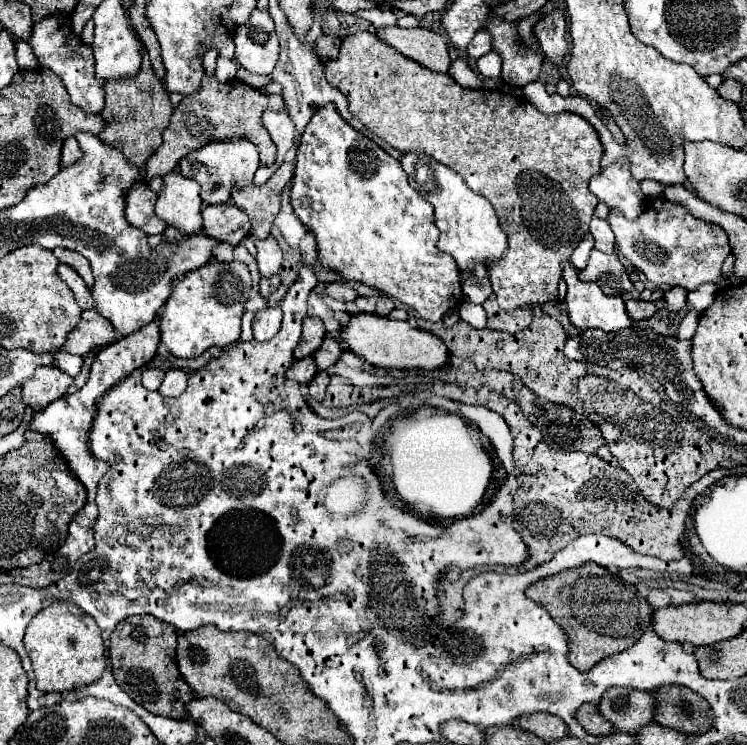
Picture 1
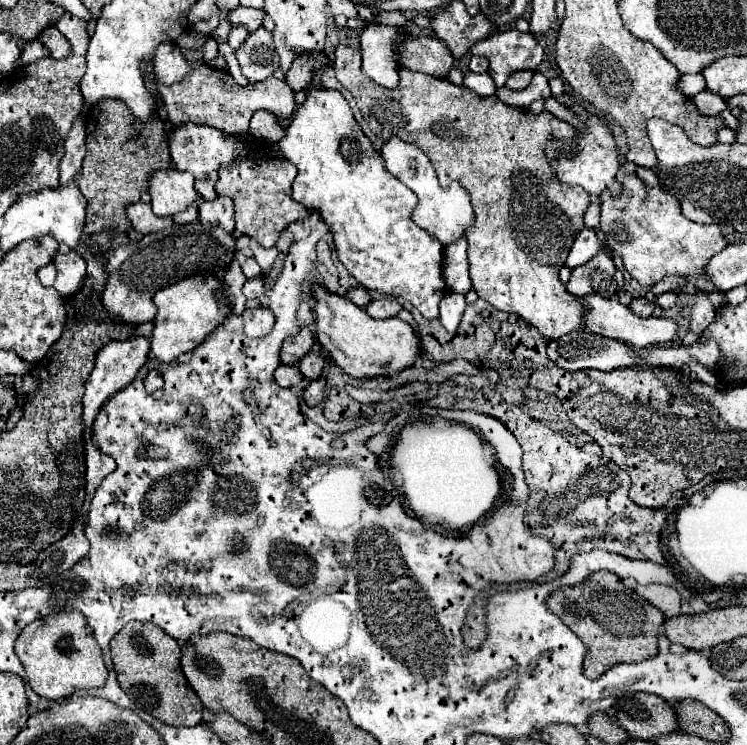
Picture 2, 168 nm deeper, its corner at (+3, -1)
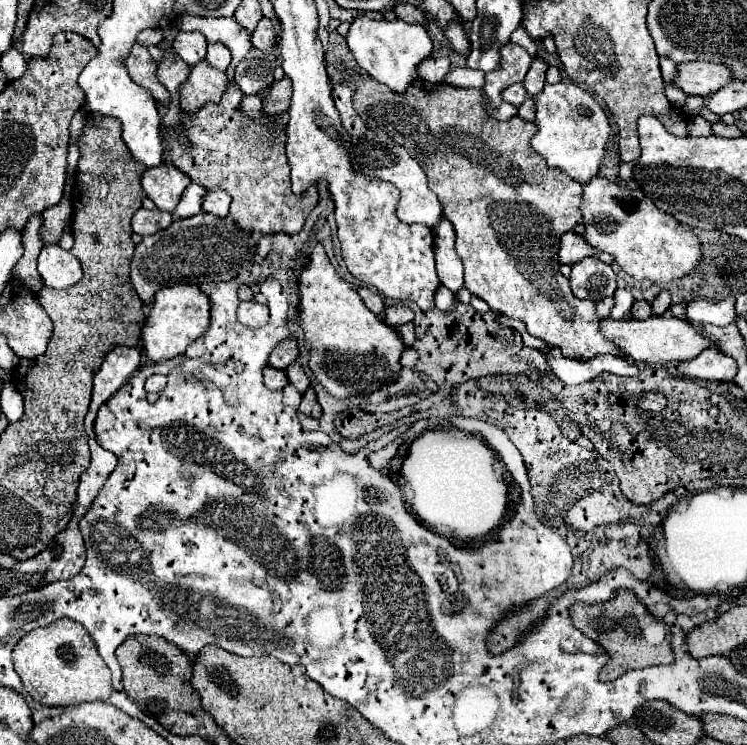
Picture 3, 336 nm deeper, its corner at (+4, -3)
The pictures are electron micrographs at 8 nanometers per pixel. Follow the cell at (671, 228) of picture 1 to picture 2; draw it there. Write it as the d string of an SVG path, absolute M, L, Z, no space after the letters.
M618 169L616 179L622 185L622 195L612 197L608 191L602 191L598 197L600 199L600 229L606 235L608 247L622 257L624 269L644 287L656 285L666 275L686 275L696 287L700 287L704 291L716 291L714 287L708 287L704 283L704 279L700 279L700 275L704 275L704 271L702 271L704 263L708 263L708 259L712 255L720 253L724 249L724 245L728 245L720 227L692 223L690 219L686 219L680 213L680 203L676 203L676 199L672 199L672 195L664 193L660 187L652 187L646 191L646 185L634 173L626 173L624 169Z

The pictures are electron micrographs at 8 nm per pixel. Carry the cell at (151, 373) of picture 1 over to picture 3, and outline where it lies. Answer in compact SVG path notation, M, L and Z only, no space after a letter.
M151 375L147 381L145 381L145 391L153 391L153 393L159 393L163 387L167 385L167 377L165 375Z

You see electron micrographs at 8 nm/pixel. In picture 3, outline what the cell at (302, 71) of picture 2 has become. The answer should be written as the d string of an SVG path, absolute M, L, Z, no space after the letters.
M287 75L281 81L275 81L271 87L269 97L263 101L263 107L269 115L287 111L291 105L291 81L287 81Z

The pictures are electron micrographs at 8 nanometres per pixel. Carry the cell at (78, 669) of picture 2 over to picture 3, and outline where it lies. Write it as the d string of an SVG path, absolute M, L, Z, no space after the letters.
M63 617L47 627L33 629L13 649L15 671L19 673L25 691L49 707L67 707L85 701L107 701L111 695L111 671L99 657L89 633L77 621Z

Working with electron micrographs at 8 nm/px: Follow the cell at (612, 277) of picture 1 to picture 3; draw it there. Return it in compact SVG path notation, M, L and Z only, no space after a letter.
M587 257L575 263L569 281L577 299L601 301L605 297L613 297L617 289L615 271L611 269L611 265L599 261L597 257Z

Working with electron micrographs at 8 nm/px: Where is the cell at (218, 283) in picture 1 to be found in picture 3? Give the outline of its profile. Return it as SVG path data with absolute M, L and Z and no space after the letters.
M177 285L161 289L159 293L155 293L155 301L141 331L141 341L147 357L151 361L161 361L183 355L185 347L205 333L205 329L209 327L209 319L211 319L211 301L199 289L199 285Z

